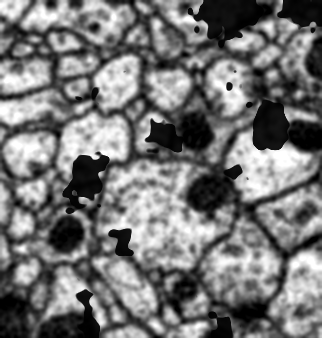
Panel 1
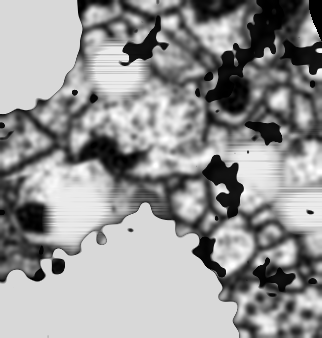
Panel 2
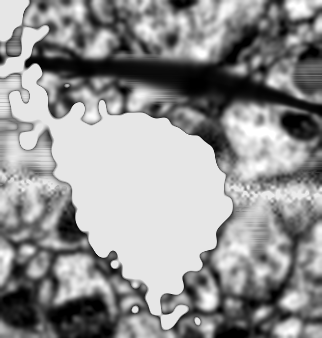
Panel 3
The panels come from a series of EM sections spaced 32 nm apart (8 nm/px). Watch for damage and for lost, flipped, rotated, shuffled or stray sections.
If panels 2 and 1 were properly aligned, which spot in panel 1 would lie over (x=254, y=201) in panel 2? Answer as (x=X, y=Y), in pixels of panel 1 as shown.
(x=87, y=123)

